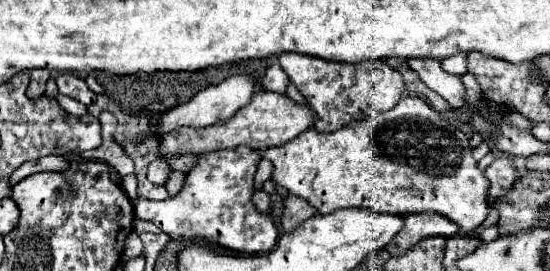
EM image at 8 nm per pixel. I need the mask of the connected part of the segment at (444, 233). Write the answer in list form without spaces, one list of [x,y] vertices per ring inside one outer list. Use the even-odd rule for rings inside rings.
[[[437,213],[405,215],[405,227],[389,243],[389,253],[403,255],[425,237],[447,237],[449,239],[449,237],[455,237],[457,233],[459,233],[459,227],[451,219],[445,219]]]

